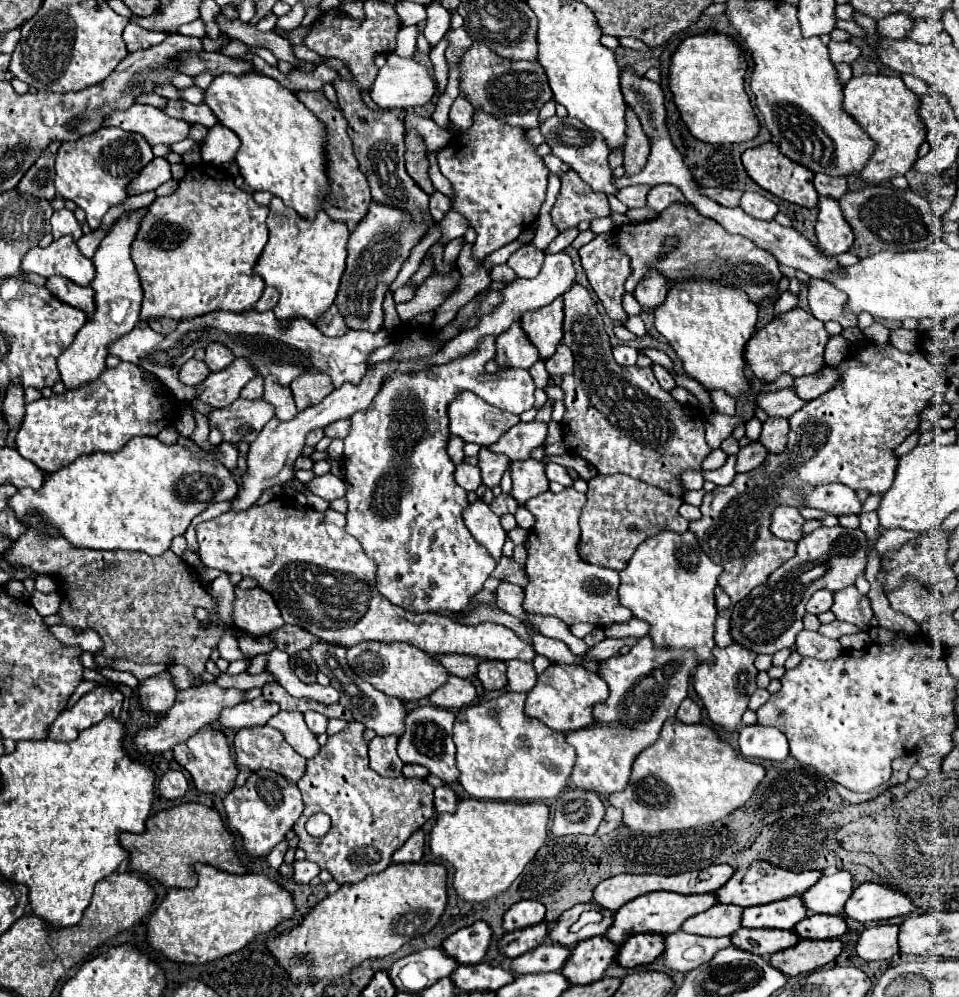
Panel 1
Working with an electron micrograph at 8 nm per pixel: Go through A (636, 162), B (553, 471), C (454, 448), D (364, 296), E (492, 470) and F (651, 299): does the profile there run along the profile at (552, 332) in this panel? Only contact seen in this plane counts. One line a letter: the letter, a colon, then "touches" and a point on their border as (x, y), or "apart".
A: apart
B: apart
C: apart
D: apart
E: apart
F: apart

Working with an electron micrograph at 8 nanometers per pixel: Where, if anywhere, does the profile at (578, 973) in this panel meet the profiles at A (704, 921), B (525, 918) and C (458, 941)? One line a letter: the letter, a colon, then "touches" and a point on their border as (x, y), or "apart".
A: apart
B: apart
C: apart

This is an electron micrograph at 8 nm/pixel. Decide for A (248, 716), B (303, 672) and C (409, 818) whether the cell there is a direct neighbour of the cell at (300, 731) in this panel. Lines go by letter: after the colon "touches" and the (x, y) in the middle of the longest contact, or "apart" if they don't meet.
A: touches (272, 716)
B: apart
C: touches (316, 754)

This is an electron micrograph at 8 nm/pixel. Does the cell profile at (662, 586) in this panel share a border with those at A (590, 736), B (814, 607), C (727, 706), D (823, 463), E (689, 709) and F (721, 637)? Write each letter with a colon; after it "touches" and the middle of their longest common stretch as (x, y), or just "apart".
A: touches (674, 649)
B: apart
C: touches (712, 657)
D: touches (707, 554)
E: apart
F: touches (715, 629)

